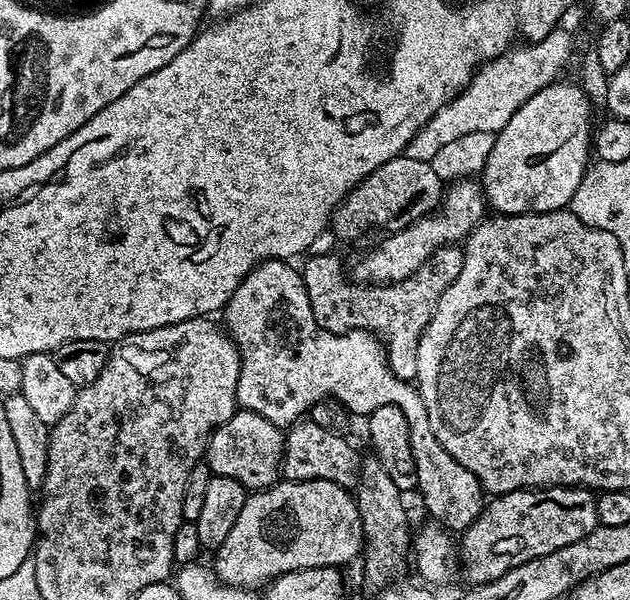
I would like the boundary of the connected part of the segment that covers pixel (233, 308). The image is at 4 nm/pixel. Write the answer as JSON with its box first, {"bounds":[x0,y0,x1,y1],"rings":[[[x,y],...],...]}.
{"bounds":[223,258,487,532],"rings":[[[270,258],[250,272],[235,288],[231,300],[223,311],[224,329],[227,331],[241,357],[239,368],[239,384],[237,385],[237,404],[242,410],[250,410],[271,424],[288,428],[309,410],[325,399],[340,402],[350,415],[367,416],[380,406],[394,406],[407,416],[407,424],[411,432],[411,452],[415,456],[417,469],[417,490],[425,501],[425,510],[434,523],[440,524],[446,531],[464,532],[487,505],[487,495],[482,490],[479,480],[435,436],[427,416],[427,404],[423,400],[420,389],[412,381],[395,376],[389,366],[389,355],[385,352],[385,344],[376,334],[364,330],[348,330],[346,334],[333,334],[323,329],[315,320],[313,309],[309,307],[309,297],[305,287],[302,271],[297,270],[288,261]]]}

